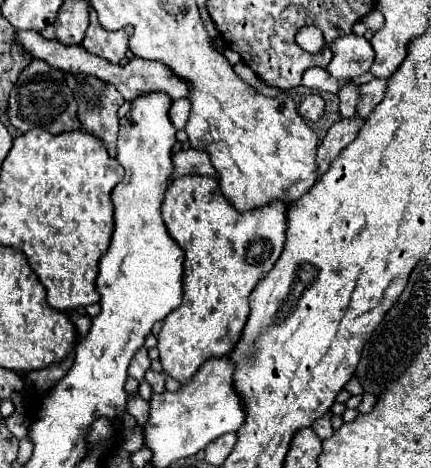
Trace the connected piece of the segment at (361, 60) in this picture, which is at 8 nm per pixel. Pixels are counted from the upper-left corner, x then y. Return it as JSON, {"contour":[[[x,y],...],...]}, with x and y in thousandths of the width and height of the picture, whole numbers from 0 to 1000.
{"contour":[[[824,71],[796,75],[768,92],[773,126],[759,139],[759,152],[777,169],[819,169],[856,152],[870,126],[870,109],[847,79]]]}

